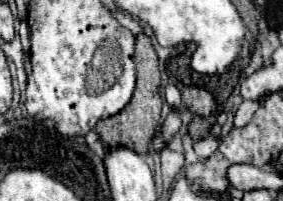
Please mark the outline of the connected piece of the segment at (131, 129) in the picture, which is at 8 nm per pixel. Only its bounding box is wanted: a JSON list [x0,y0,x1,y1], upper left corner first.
[95,34,161,154]

